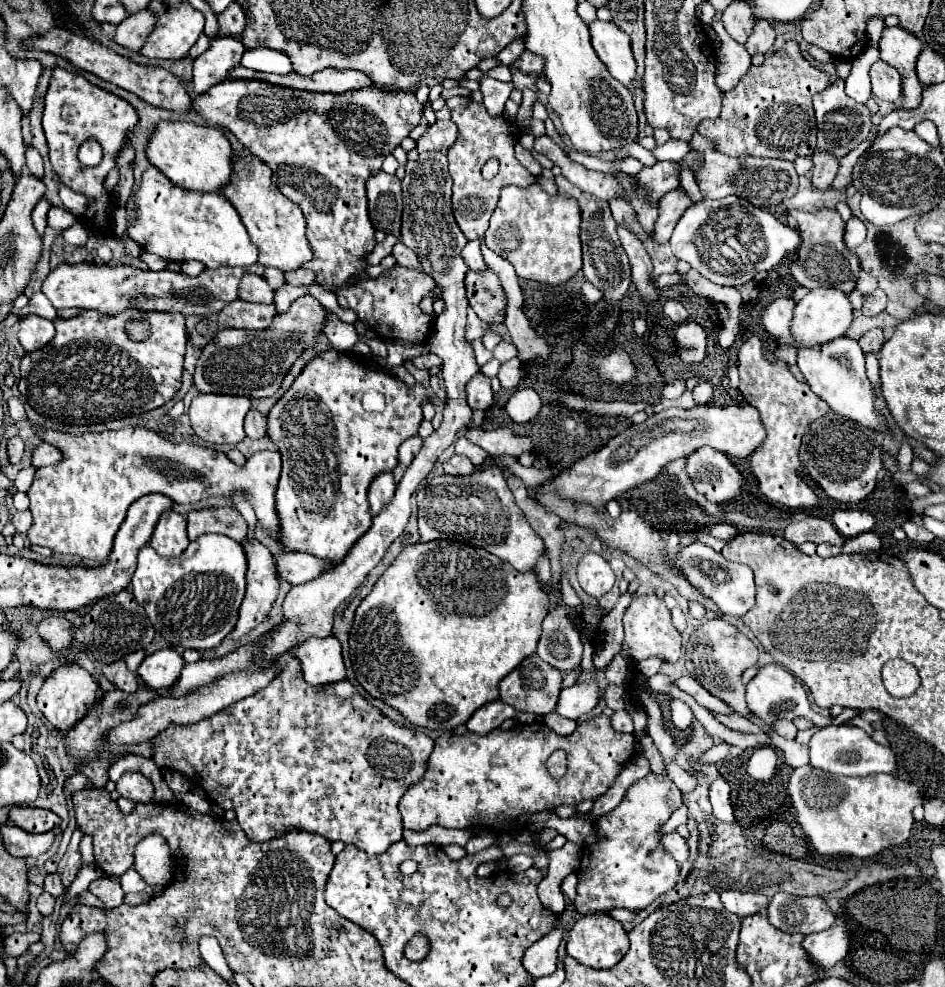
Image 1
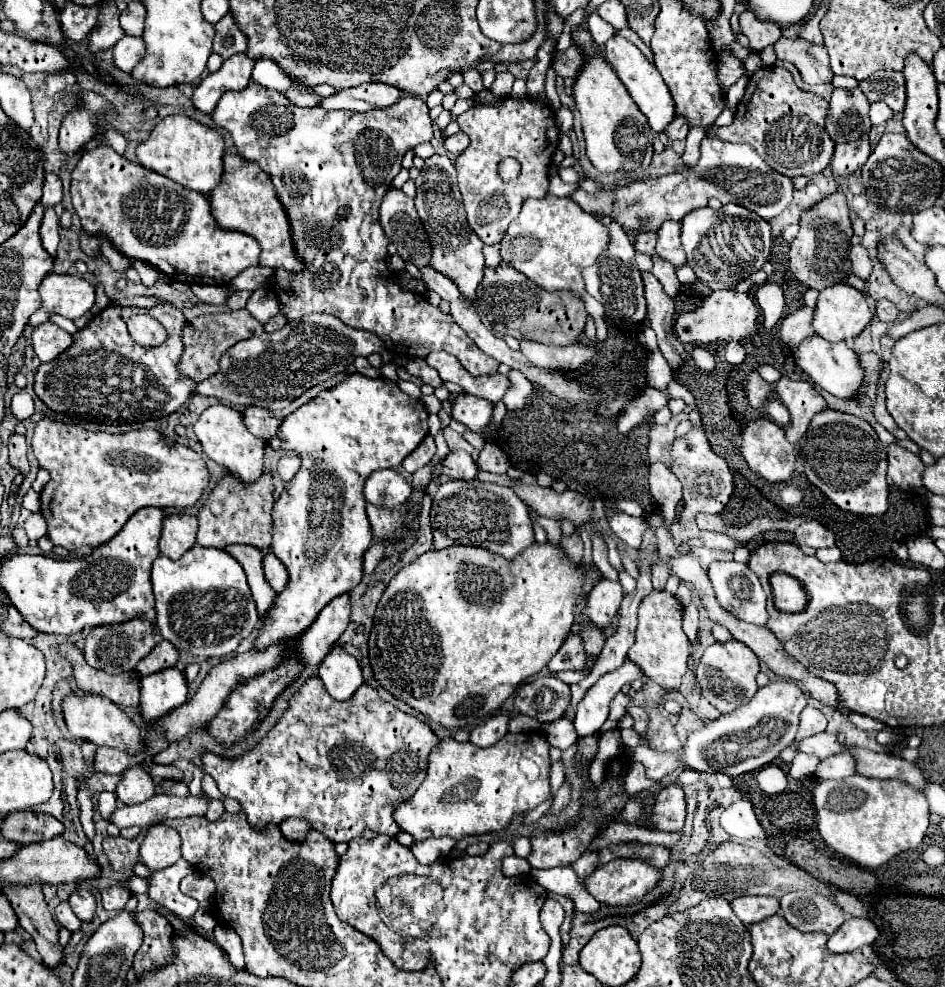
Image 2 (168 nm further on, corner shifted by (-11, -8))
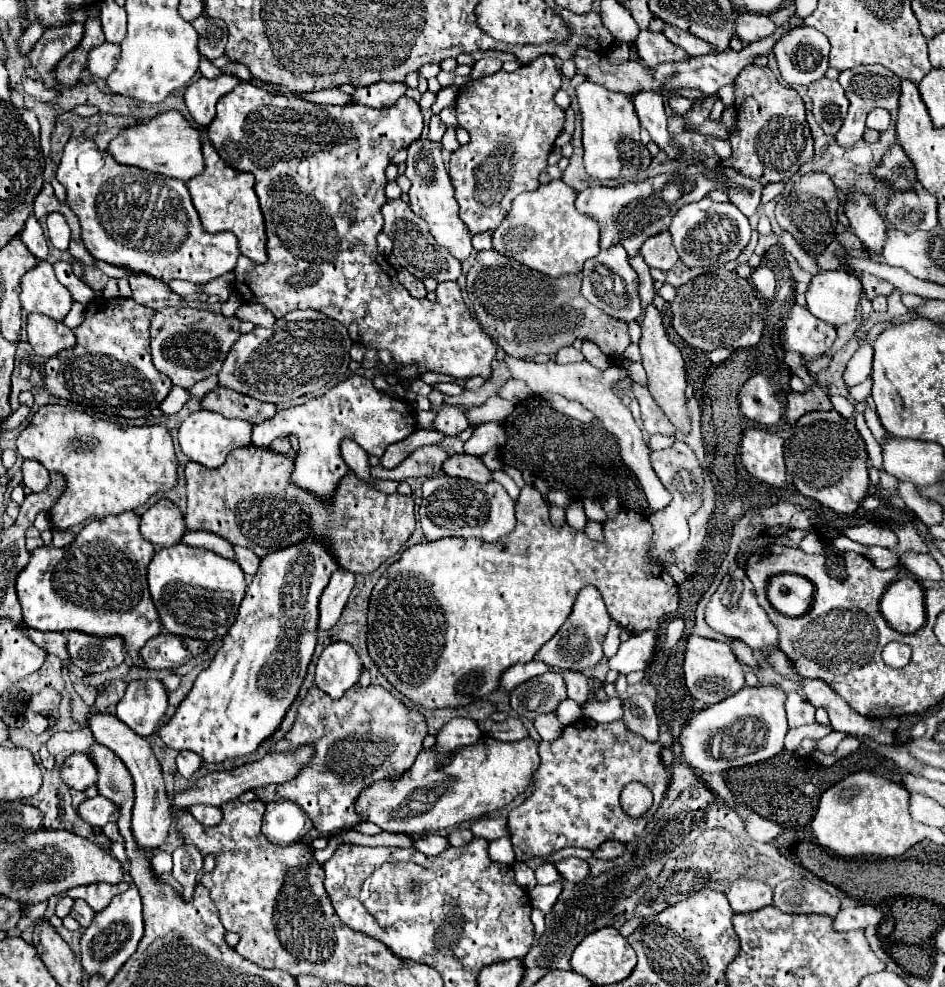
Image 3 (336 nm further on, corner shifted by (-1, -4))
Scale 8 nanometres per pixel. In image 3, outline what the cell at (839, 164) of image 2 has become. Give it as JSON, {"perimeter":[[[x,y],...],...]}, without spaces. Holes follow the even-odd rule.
{"perimeter":[[[859,65],[859,67],[843,71],[841,77],[839,77],[839,83],[845,89],[845,95],[849,99],[851,107],[849,107],[849,113],[845,117],[845,123],[843,123],[841,131],[835,135],[835,141],[841,147],[851,147],[851,145],[855,145],[863,137],[865,117],[867,117],[867,113],[871,109],[875,109],[875,107],[883,107],[887,111],[897,109],[899,95],[901,95],[901,87],[899,87],[901,79],[897,79],[897,75],[893,71],[889,71],[887,67],[883,67],[883,65],[867,65],[867,67]]]}

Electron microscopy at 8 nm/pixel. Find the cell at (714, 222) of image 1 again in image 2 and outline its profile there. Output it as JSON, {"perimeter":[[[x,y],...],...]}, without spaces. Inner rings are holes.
{"perimeter":[[[723,205],[719,211],[703,207],[681,221],[681,243],[697,279],[731,287],[763,269],[771,255],[771,227],[757,213],[739,205]]]}

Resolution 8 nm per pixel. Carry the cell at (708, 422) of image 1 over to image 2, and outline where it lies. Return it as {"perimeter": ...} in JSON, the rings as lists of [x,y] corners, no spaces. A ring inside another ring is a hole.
{"perimeter":[[[757,419],[741,433],[741,455],[749,467],[769,483],[789,481],[795,473],[795,449],[787,441],[783,427],[769,419]]]}

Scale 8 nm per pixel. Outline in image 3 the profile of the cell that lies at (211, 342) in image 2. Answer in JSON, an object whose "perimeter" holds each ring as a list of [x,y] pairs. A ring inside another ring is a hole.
{"perimeter":[[[159,309],[151,319],[151,353],[155,367],[169,375],[173,385],[189,389],[201,379],[217,375],[225,361],[227,351],[239,339],[241,321],[233,317],[223,317],[209,309]]]}

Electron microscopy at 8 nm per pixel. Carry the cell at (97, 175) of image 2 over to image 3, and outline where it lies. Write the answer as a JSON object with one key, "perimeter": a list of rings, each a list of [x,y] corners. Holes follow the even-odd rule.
{"perimeter":[[[77,137],[65,145],[65,153],[57,169],[57,179],[67,189],[67,205],[79,217],[83,229],[81,239],[87,251],[95,259],[101,259],[109,265],[127,267],[133,273],[145,273],[165,283],[169,283],[171,279],[183,279],[195,285],[203,285],[227,271],[233,271],[237,259],[241,257],[239,241],[233,233],[207,233],[203,229],[189,189],[183,181],[131,165],[121,165],[113,159],[111,153],[101,151],[93,139]]]}

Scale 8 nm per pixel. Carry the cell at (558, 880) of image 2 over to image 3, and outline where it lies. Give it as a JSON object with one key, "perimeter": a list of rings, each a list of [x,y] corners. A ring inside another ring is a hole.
{"perimeter":[[[541,863],[535,869],[535,879],[537,879],[537,885],[551,885],[551,883],[561,883],[563,881],[559,871],[555,869],[555,863]]]}

